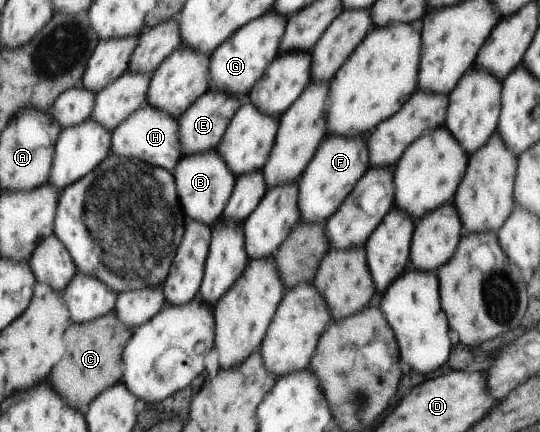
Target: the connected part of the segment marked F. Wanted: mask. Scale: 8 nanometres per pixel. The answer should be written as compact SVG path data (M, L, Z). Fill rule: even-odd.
M326 135L325 138L326 140L323 139L318 145L318 150L315 150L312 160L308 162L304 174L298 180L302 182L298 210L302 210L304 224L324 223L336 212L340 202L350 194L350 190L354 188L358 178L364 176L366 170L366 148L369 146L362 138L354 138L354 136L330 138L330 135Z

